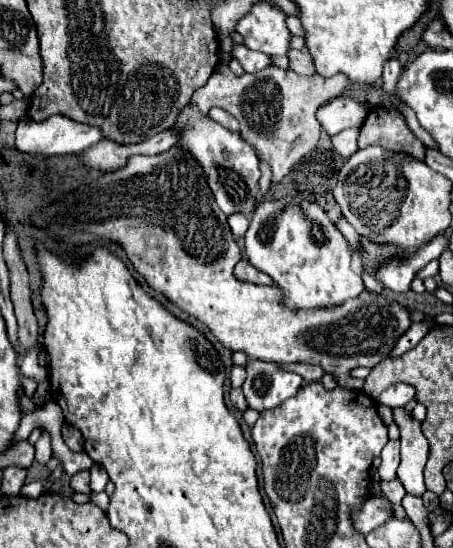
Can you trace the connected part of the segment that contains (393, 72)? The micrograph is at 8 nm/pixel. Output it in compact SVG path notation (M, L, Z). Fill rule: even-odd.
M395 56L395 58L391 58L391 60L387 62L387 66L383 68L383 90L395 94L399 74L401 74L401 62L399 62L399 58Z

